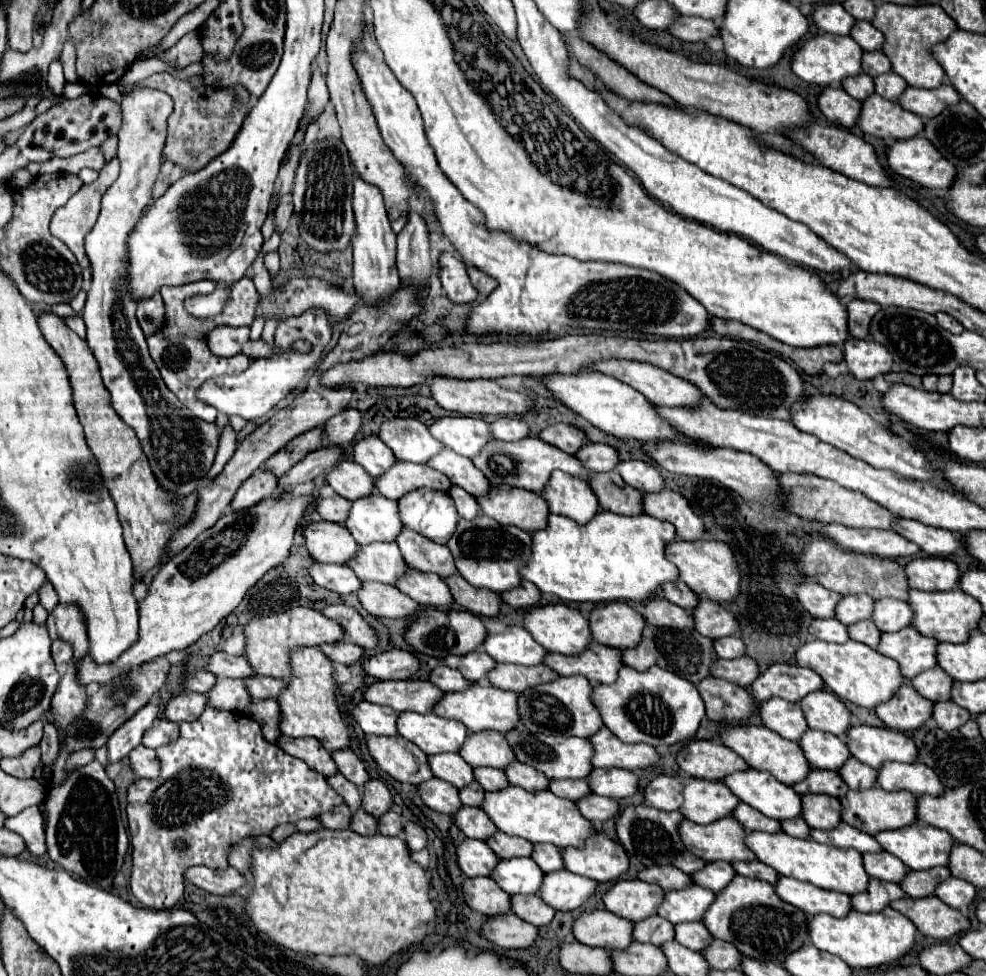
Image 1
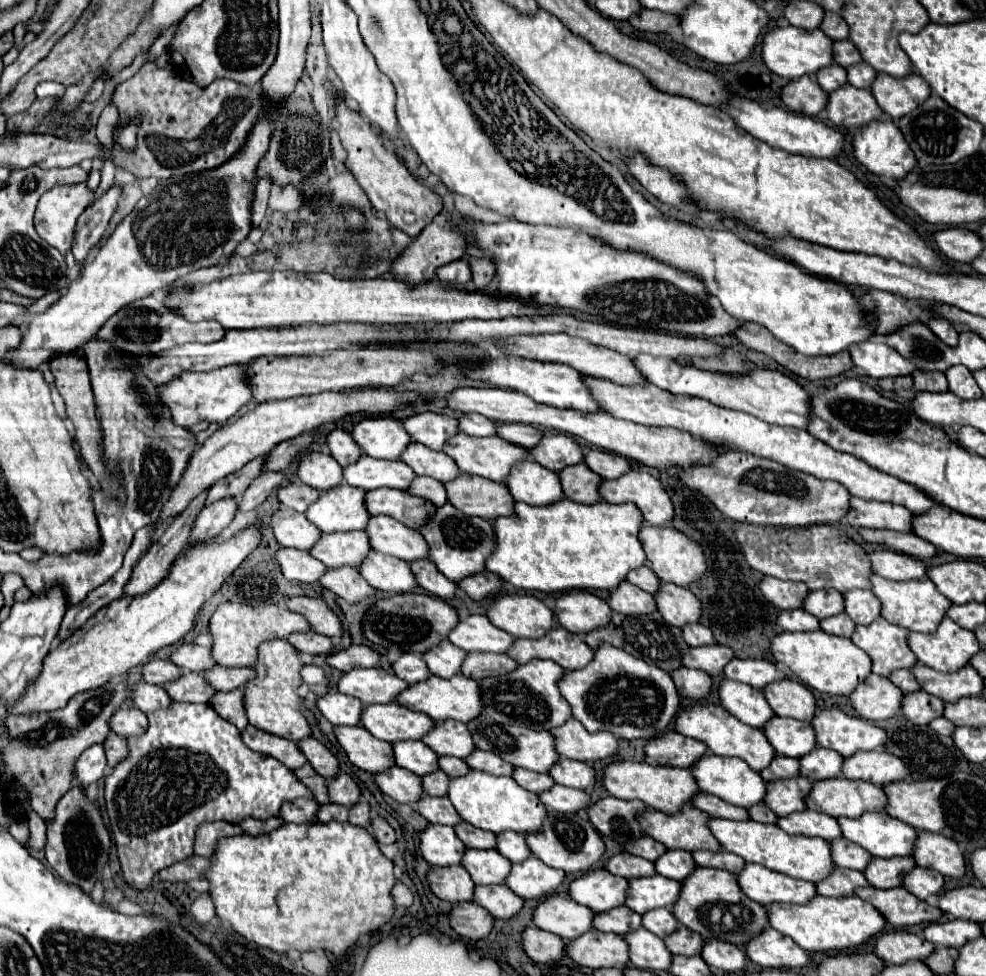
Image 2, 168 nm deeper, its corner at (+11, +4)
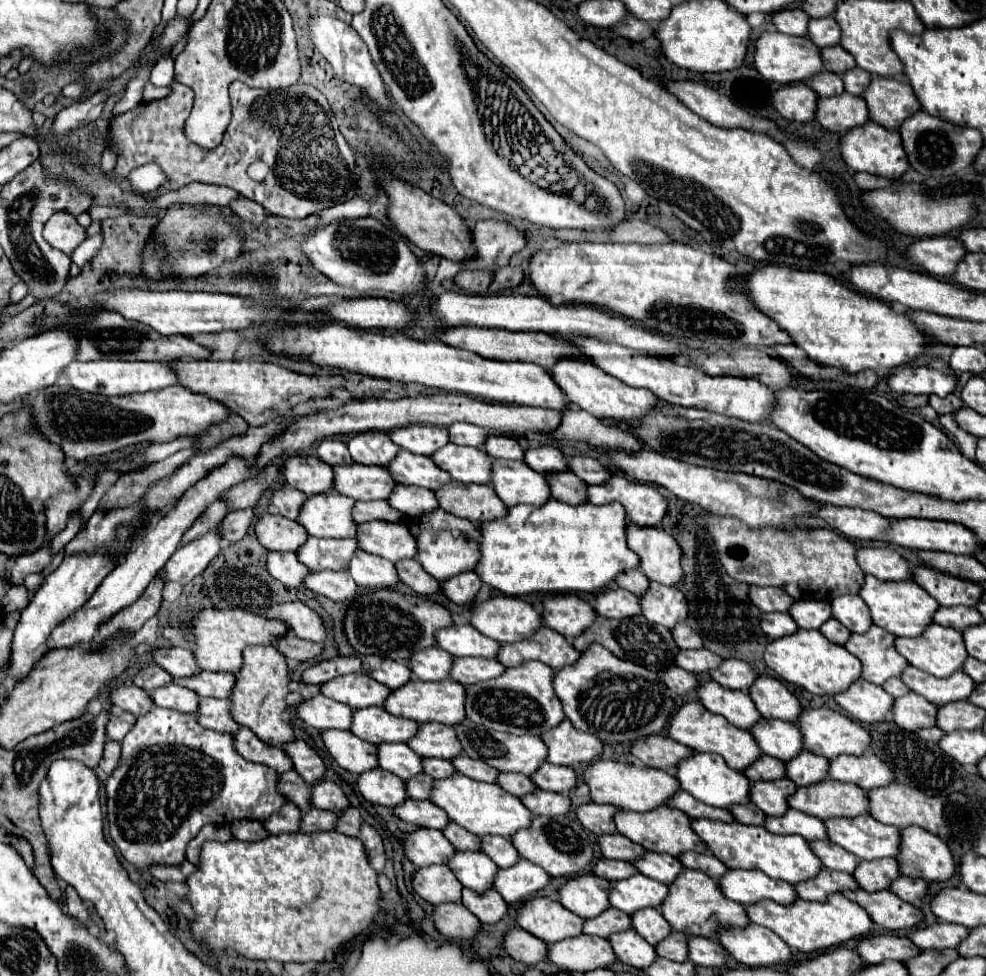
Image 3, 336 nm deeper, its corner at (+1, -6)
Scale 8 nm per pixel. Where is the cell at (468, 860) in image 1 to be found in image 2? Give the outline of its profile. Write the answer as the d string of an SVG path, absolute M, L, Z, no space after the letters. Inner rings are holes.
M430 824L420 836L420 852L432 866L460 864L464 850L466 846L450 826Z

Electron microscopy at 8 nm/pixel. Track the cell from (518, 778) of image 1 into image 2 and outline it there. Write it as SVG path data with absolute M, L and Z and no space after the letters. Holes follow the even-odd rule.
M474 750L474 754L470 754L466 758L466 762L470 768L482 770L492 776L512 776L512 770L514 770L514 766L510 766L506 760L498 758L498 754L490 754L484 750Z

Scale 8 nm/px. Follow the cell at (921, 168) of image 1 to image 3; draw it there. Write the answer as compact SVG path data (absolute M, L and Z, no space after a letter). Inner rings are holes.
M866 122L862 126L850 128L842 138L840 138L840 152L844 162L854 170L854 172L868 172L876 176L884 176L888 180L900 178L908 170L908 158L902 148L900 134L894 130L886 130L878 126L876 122Z

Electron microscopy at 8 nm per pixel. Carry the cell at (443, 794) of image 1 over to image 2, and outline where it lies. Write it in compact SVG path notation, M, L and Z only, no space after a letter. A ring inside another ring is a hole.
M394 766L388 772L376 774L374 780L384 794L388 794L390 798L394 798L396 802L402 802L402 804L414 806L424 796L422 778L416 774L410 774L410 770L402 770L398 766Z

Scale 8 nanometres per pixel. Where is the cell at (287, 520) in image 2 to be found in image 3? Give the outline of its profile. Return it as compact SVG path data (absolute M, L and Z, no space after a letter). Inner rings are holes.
M264 514L254 524L256 538L260 538L260 544L266 550L278 550L278 552L296 552L308 534L304 528L300 528L298 522L288 520L280 514Z

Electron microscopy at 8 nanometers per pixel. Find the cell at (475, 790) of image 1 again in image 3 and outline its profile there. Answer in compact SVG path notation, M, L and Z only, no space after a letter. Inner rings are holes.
M420 774L420 776L414 776L412 780L406 780L404 782L406 796L416 798L416 800L428 800L432 782L434 782L434 778L430 778L428 774Z

